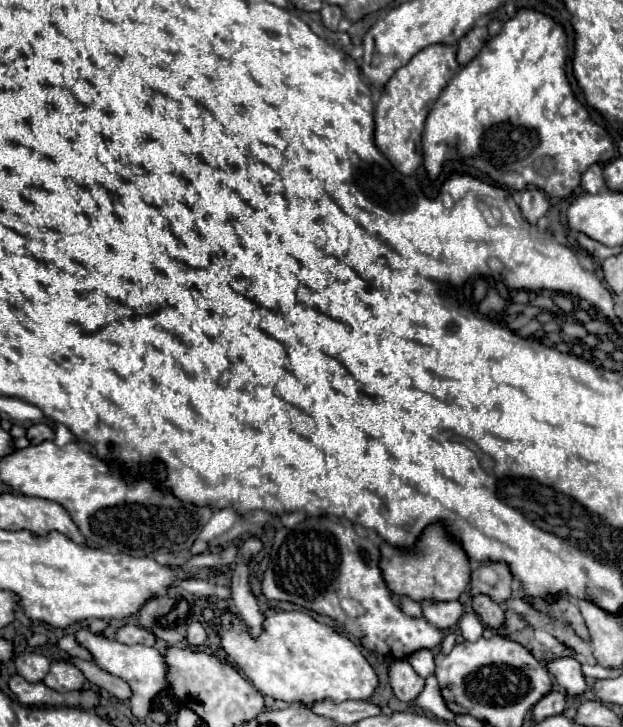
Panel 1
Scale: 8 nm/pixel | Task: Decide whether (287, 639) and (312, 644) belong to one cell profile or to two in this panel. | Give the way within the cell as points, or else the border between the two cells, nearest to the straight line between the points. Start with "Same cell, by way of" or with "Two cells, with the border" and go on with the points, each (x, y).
Same cell, by way of (299, 642)

